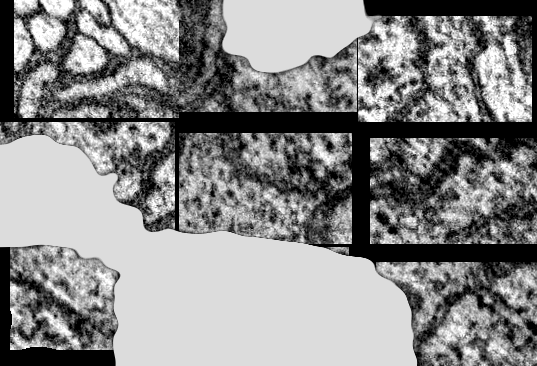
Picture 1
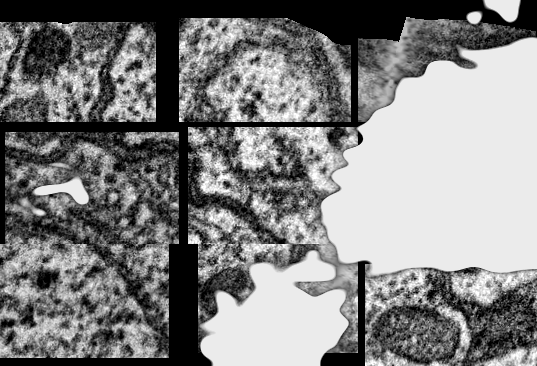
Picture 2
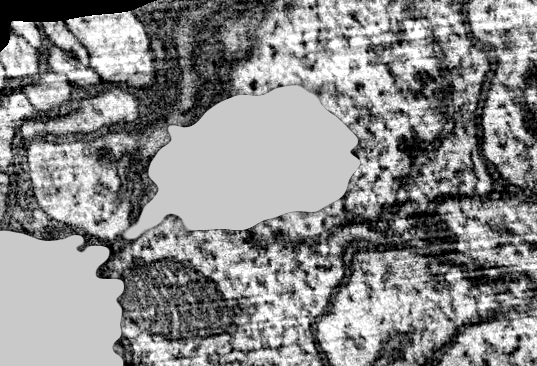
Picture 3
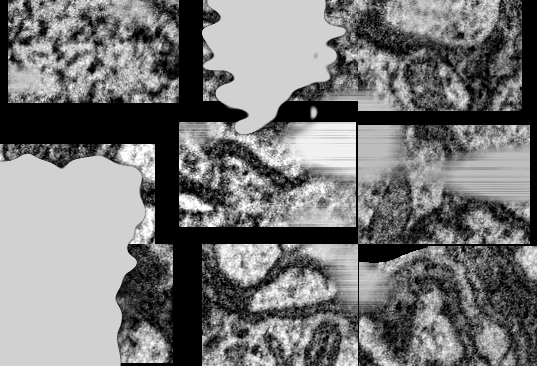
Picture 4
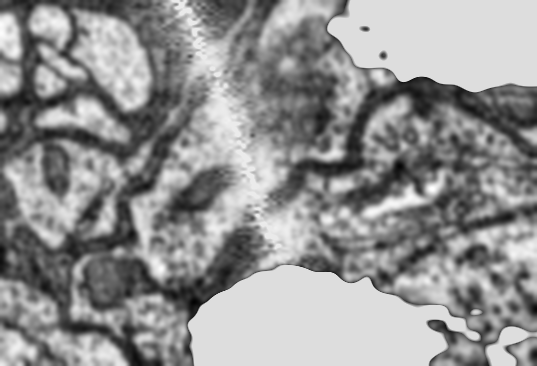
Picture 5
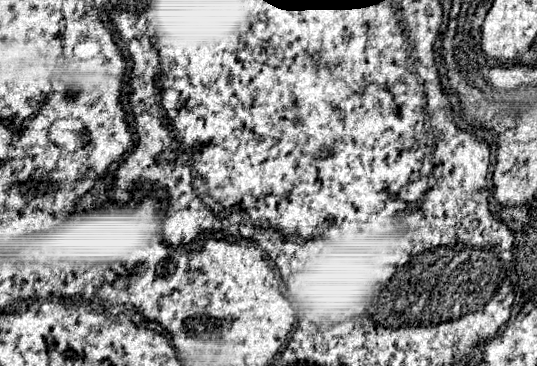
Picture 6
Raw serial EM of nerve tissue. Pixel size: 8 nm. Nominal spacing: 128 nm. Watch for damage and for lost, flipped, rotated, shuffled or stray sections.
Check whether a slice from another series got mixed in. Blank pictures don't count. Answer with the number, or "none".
none

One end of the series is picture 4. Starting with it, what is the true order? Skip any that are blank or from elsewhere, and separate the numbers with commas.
4, 5, 2, 1, 3, 6

